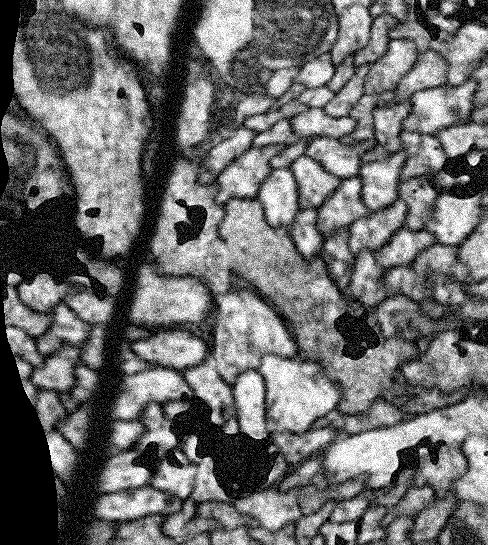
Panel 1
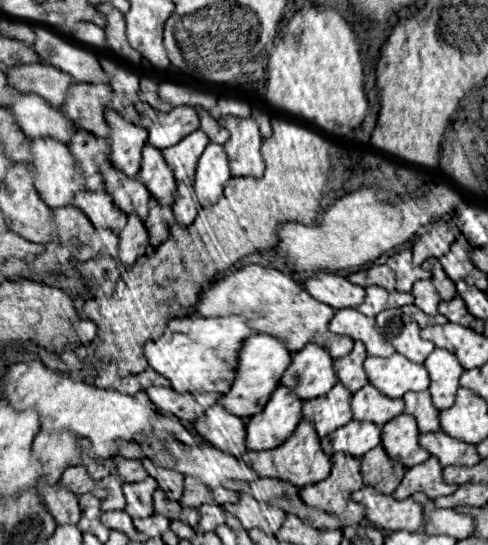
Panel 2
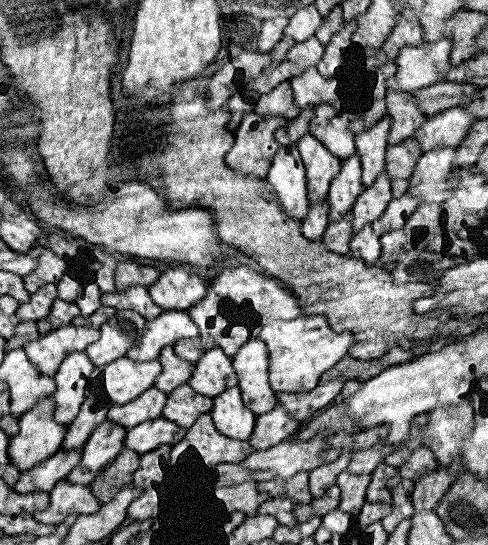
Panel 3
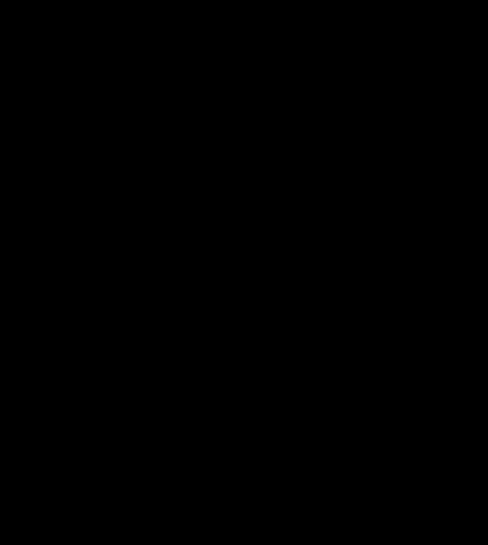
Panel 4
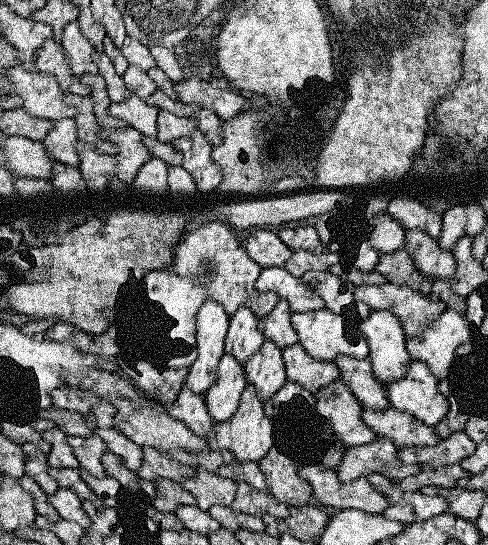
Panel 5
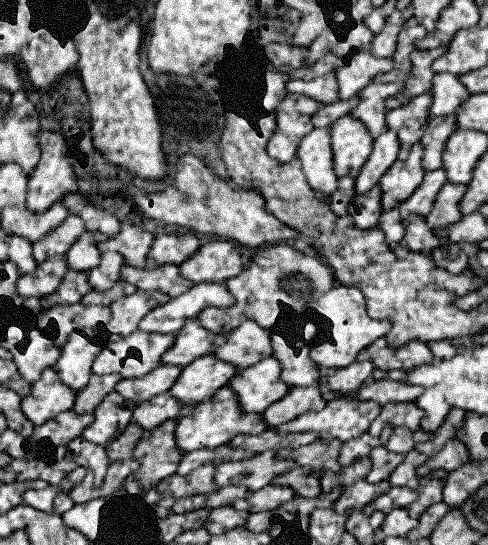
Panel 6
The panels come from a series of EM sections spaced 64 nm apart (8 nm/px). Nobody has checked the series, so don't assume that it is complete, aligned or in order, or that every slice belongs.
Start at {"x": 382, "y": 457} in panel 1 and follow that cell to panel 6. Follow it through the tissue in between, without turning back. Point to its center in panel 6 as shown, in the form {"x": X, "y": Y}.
{"x": 478, "y": 382}

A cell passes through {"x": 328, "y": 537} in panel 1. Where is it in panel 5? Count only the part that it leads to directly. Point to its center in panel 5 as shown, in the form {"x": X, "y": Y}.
{"x": 85, "y": 450}

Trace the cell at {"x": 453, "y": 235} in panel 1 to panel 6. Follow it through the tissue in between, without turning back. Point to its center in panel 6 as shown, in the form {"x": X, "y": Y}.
{"x": 464, "y": 149}

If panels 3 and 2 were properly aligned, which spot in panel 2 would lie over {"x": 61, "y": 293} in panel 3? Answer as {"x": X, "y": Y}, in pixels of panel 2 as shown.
{"x": 451, "y": 292}

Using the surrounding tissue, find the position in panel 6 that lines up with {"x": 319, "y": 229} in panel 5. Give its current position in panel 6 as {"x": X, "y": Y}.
{"x": 150, "y": 237}

